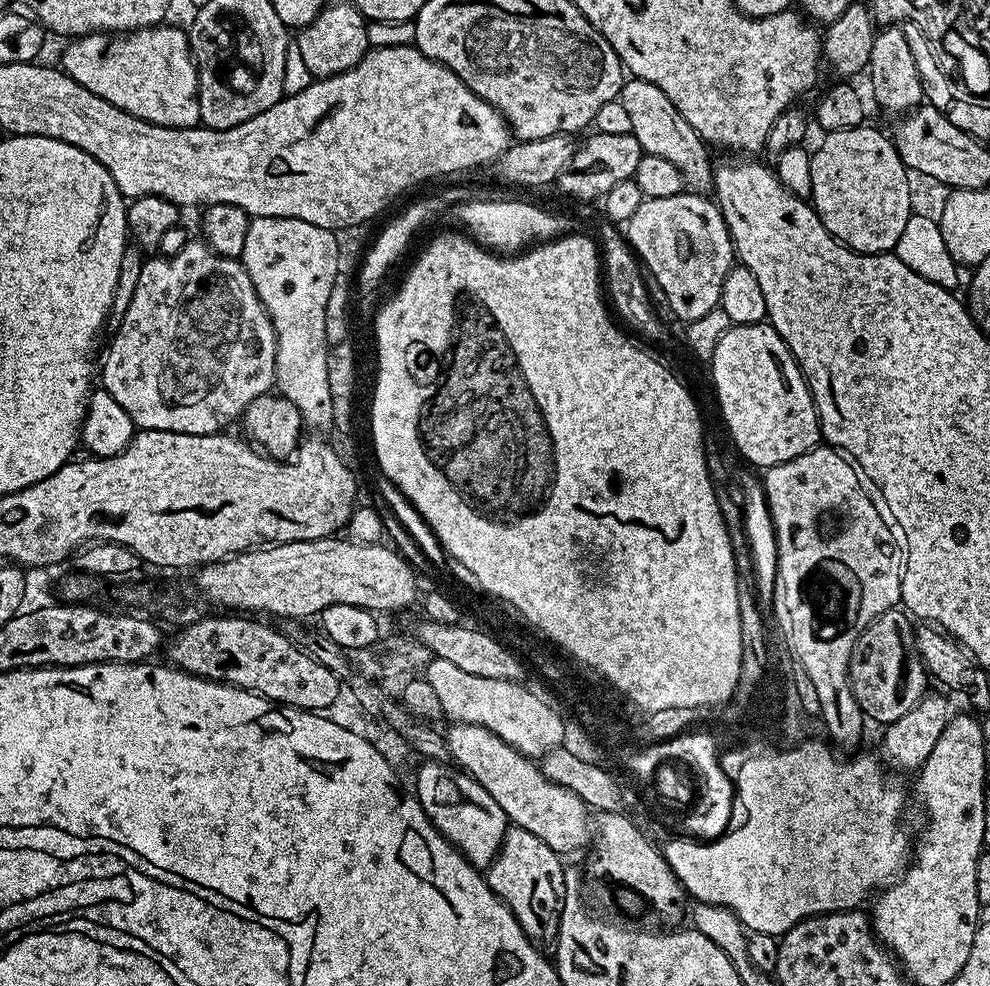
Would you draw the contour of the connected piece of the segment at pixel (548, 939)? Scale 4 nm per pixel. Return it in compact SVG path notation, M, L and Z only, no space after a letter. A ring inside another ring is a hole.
M512 826L504 836L499 854L486 869L490 890L494 890L498 899L514 914L528 941L541 950L555 949L560 933L562 904L558 899L558 886L563 885L566 875L560 860L561 853L550 850L542 838L534 838L530 830Z

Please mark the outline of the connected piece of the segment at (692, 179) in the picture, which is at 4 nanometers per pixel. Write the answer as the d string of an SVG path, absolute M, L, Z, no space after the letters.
M631 77L621 85L618 98L629 113L632 135L638 138L647 155L674 162L683 174L685 185L693 191L704 192L713 185L714 164L710 162L709 147L658 86Z

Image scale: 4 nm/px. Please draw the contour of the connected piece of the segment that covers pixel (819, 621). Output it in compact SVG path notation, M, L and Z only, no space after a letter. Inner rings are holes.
M831 446L814 447L790 462L782 462L767 469L762 476L764 497L776 536L774 617L780 623L780 628L800 663L797 665L806 674L810 674L810 682L814 682L814 690L818 693L820 703L819 719L824 720L828 727L833 740L831 743L841 744L844 748L852 748L859 742L864 724L866 725L864 711L854 698L854 690L848 677L852 651L860 635L882 613L889 612L900 604L902 552L881 505L868 497L869 489L866 484L864 489L863 483L865 481L855 463Z

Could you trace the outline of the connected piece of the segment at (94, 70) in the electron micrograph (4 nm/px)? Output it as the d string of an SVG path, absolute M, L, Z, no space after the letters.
M153 26L151 28L138 28L129 31L127 34L108 35L102 32L90 32L86 36L75 37L71 41L72 44L64 52L63 71L67 72L70 78L74 78L74 82L78 82L82 86L86 86L86 90L90 90L94 94L98 94L98 98L106 98L106 102L110 102L114 106L118 106L122 110L126 110L130 114L134 114L143 120L151 120L154 124L171 124L173 128L190 128L200 124L200 80L196 77L196 62L192 58L192 45L190 36L187 31L184 32L180 28L164 28L165 26Z

